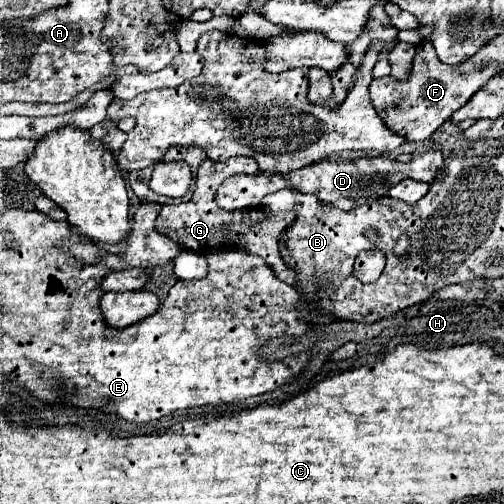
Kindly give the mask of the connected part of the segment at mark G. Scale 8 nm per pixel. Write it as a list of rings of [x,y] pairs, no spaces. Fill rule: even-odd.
[[[232,157],[224,163],[212,163],[206,159],[198,167],[196,175],[196,191],[192,193],[192,199],[188,203],[180,205],[162,205],[162,211],[156,219],[156,229],[162,235],[168,235],[186,251],[198,251],[198,253],[208,253],[208,251],[220,251],[220,249],[242,249],[248,255],[260,255],[268,261],[268,265],[276,271],[278,279],[288,283],[294,289],[300,289],[300,281],[296,279],[296,269],[286,265],[280,253],[280,241],[284,231],[294,223],[294,213],[296,211],[262,211],[262,209],[240,209],[240,211],[224,211],[216,205],[216,189],[222,185],[224,179],[232,175],[258,175],[258,167],[254,159],[250,157]],[[230,235],[240,235],[244,237],[246,245],[234,245]]]

